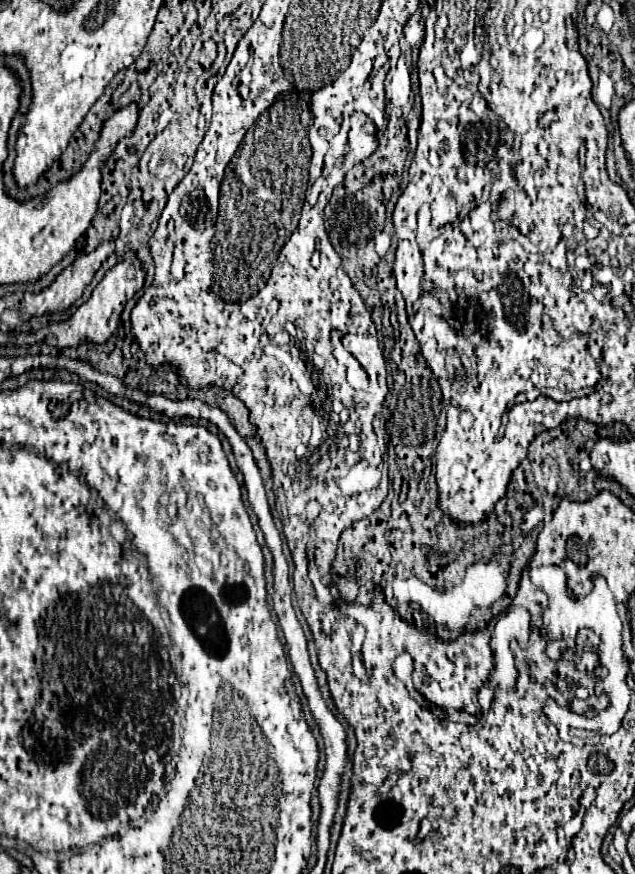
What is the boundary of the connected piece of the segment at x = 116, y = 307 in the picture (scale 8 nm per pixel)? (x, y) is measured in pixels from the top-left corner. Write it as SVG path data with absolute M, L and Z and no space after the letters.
M126 250L124 260L104 274L104 278L92 290L92 296L88 298L88 302L80 306L80 342L90 340L90 342L100 344L112 336L112 332L118 328L124 304L136 294L138 288L142 288L144 276L146 276L146 270L142 268L142 262L136 258L136 252Z

